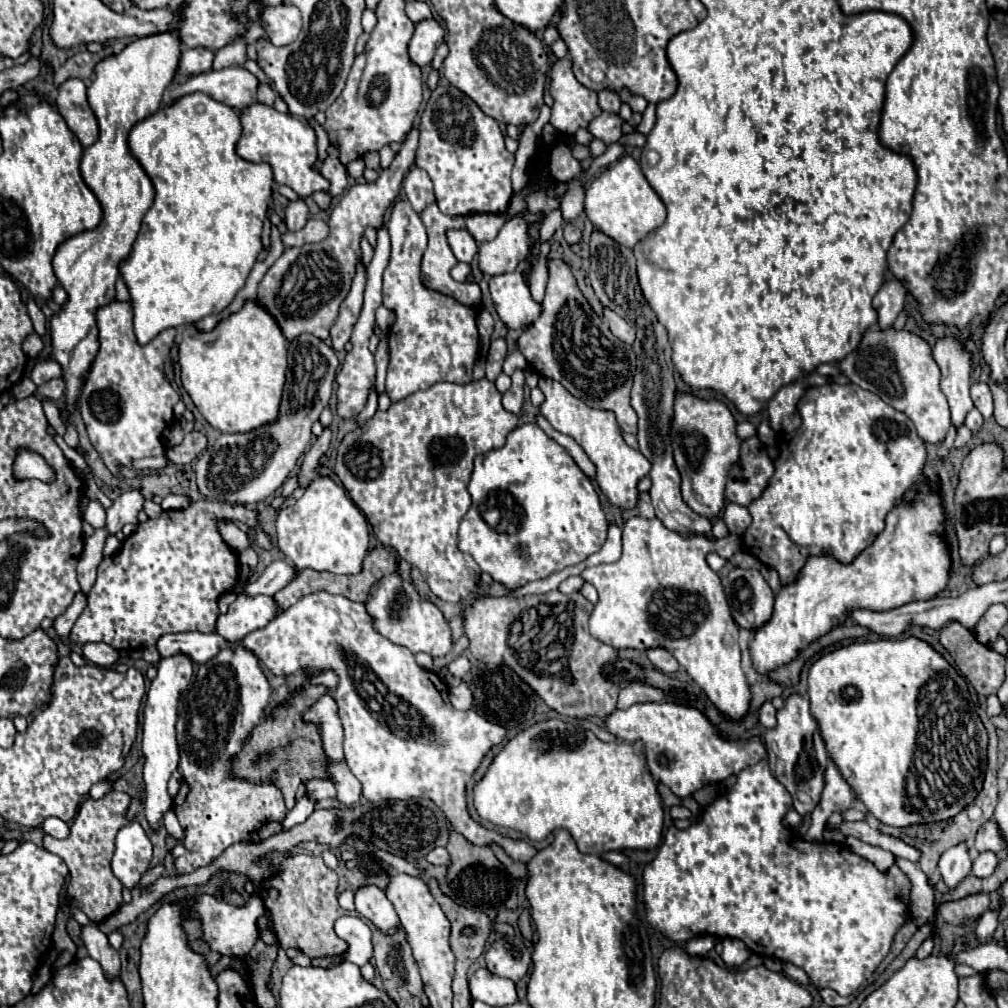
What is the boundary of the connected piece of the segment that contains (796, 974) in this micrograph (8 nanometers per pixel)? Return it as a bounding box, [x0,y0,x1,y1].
[783,963,809,985]

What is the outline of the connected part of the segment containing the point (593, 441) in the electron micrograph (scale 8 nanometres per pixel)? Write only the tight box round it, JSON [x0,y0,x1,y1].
[539,377,651,509]

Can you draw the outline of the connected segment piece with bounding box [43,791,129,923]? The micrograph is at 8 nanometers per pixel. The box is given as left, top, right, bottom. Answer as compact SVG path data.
M109 791L97 801L87 799L71 821L71 835L67 839L55 839L51 835L45 835L43 841L43 847L53 855L59 855L69 867L71 879L67 885L67 905L79 907L95 923L103 923L123 903L123 885L111 873L111 857L115 851L115 835L127 823L127 807L129 795L119 791Z

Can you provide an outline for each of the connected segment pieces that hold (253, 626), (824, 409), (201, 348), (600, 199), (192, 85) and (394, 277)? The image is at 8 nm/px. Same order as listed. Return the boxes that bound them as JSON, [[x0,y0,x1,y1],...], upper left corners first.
[[215,593,281,641],[743,383,925,585],[179,301,287,433],[585,155,665,247],[169,65,259,111],[383,201,479,403]]

